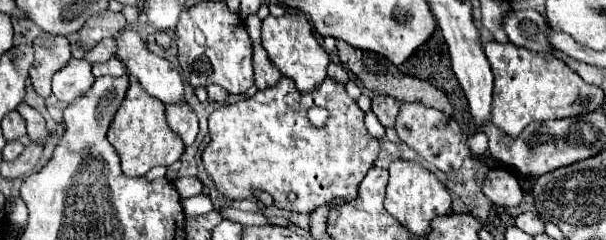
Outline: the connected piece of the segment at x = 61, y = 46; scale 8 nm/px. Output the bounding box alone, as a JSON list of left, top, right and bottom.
[30,32,70,98]

